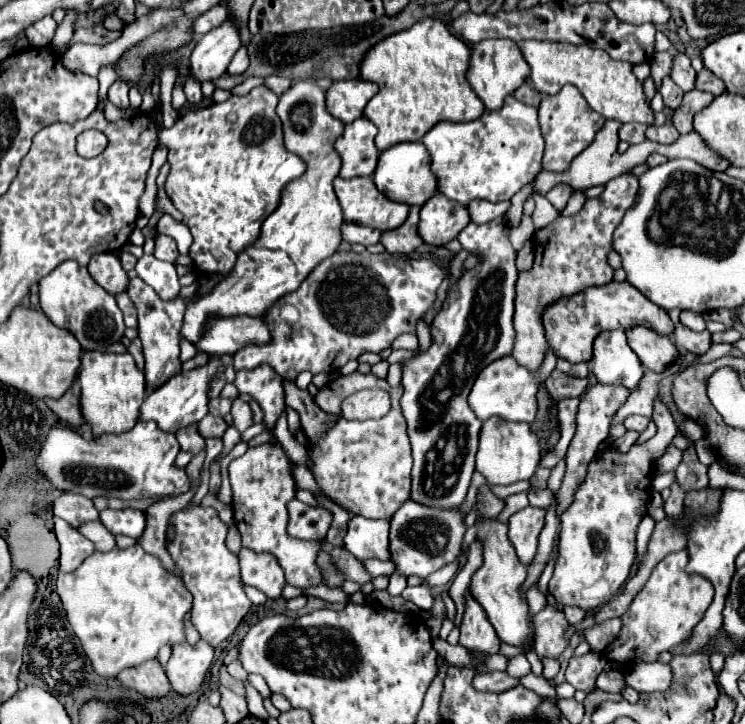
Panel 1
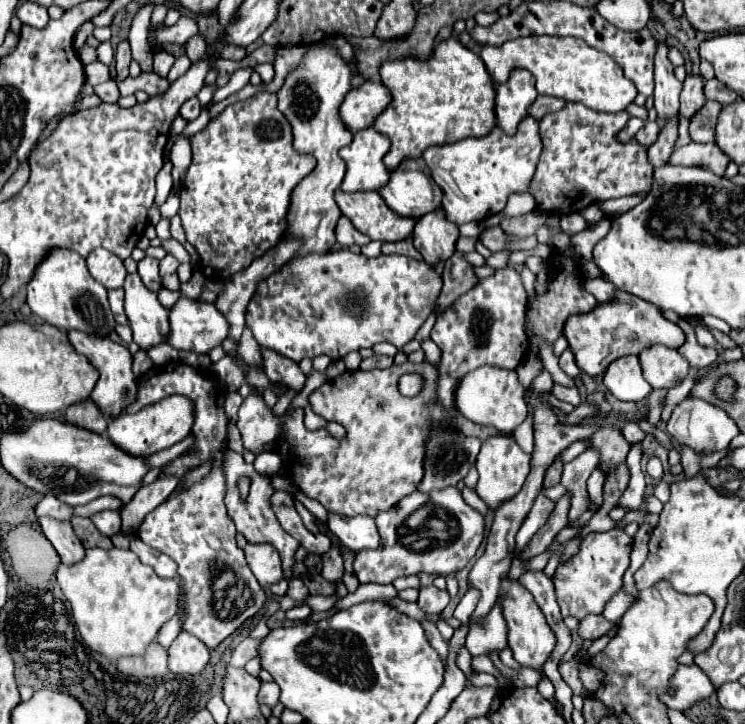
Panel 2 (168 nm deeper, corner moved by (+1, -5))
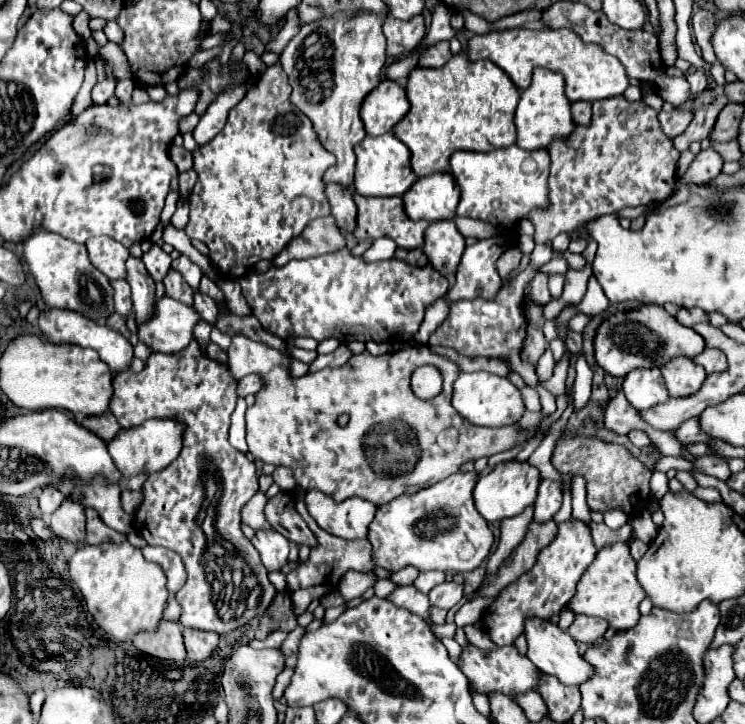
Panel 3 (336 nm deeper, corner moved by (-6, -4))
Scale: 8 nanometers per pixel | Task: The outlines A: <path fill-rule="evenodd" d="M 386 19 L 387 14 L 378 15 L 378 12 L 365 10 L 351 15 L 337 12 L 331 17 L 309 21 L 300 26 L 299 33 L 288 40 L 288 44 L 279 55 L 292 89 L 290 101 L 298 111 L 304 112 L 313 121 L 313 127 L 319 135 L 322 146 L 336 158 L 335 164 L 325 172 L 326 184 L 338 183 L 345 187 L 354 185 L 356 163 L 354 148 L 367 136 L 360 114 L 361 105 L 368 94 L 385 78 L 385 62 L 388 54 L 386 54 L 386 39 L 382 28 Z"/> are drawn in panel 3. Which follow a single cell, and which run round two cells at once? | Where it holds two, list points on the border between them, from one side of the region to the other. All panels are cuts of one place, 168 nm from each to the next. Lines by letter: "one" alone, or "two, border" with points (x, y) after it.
A: one

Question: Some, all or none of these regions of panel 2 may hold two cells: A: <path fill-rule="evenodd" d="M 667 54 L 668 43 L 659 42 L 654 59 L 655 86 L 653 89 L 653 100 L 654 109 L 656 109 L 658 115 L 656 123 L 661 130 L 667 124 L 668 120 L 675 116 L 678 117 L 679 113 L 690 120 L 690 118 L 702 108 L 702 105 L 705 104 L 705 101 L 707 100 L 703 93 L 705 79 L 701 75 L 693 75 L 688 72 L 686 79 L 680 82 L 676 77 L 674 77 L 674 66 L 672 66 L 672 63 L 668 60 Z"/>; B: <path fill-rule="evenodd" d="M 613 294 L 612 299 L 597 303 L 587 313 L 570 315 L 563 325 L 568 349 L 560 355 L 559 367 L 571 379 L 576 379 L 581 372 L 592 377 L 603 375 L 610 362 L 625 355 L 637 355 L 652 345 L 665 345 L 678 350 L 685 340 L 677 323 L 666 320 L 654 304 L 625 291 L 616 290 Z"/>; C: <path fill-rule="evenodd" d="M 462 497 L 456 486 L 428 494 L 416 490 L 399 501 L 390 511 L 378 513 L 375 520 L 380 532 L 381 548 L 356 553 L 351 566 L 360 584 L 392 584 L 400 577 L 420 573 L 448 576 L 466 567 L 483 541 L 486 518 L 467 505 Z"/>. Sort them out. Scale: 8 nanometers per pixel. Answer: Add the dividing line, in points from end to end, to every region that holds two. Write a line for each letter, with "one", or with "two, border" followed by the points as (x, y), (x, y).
A: two, border (682, 82), (678, 97), (679, 112)
B: two, border (568, 347), (574, 360), (580, 372)
C: one

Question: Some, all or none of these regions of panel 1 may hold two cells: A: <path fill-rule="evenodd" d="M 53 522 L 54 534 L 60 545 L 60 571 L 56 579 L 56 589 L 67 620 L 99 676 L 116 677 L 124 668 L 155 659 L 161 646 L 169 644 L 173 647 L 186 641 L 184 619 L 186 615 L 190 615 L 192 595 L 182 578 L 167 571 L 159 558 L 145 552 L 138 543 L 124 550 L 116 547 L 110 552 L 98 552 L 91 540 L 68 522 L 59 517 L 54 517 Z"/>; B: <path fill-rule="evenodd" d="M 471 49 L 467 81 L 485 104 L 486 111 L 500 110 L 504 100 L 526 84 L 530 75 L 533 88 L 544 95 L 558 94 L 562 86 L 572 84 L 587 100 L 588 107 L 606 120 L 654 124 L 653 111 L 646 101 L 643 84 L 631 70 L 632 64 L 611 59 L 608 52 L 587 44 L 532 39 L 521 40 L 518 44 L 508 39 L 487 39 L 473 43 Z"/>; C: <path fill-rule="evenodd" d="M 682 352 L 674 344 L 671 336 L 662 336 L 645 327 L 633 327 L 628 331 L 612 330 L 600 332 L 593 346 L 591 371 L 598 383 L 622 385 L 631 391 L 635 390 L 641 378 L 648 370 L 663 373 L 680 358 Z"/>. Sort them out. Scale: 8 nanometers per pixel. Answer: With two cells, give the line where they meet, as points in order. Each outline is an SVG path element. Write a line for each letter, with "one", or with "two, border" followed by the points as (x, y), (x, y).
A: two, border (96, 549), (72, 571), (60, 571)
B: two, border (517, 44), (524, 59), (530, 74)
C: two, border (626, 331), (625, 336), (628, 345), (640, 363), (647, 369)

